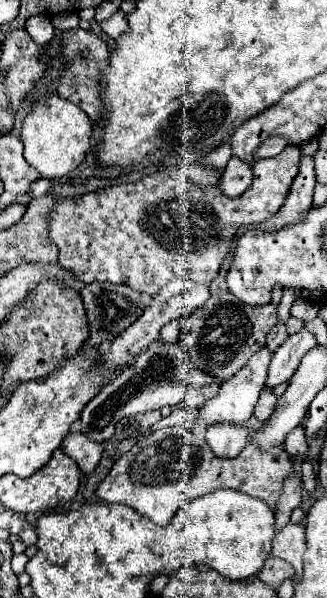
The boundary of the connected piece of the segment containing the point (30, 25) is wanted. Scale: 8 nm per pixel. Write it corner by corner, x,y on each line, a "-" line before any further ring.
32,16
28,22
26,22
26,28
28,36
32,40
38,40
38,44
50,44
52,36
54,36
54,28
52,28
52,22
48,16

